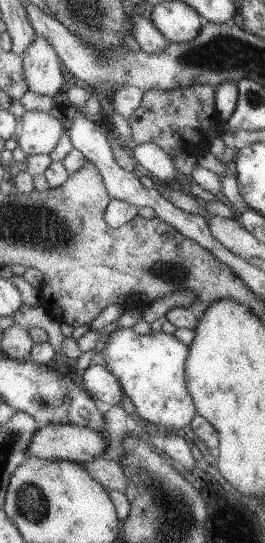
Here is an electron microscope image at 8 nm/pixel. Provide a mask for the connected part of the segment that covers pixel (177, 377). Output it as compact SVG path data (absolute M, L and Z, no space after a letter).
M132 328L114 330L102 350L103 359L123 392L133 401L142 419L178 431L188 425L197 414L186 385L185 361L189 349L174 334L152 332L137 334Z

